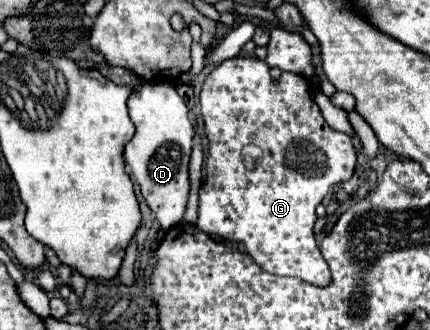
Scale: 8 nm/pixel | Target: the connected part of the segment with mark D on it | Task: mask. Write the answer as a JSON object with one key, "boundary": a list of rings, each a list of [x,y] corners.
{"boundary":[[[145,82],[138,90],[132,92],[128,98],[128,110],[130,118],[136,126],[134,138],[128,142],[124,148],[125,170],[135,182],[140,184],[142,196],[146,204],[150,206],[152,212],[156,212],[156,218],[164,230],[176,226],[182,222],[184,212],[186,212],[186,202],[188,202],[188,162],[190,162],[190,152],[192,152],[192,138],[194,138],[194,126],[188,118],[188,108],[182,96],[176,91],[172,82]]]}

